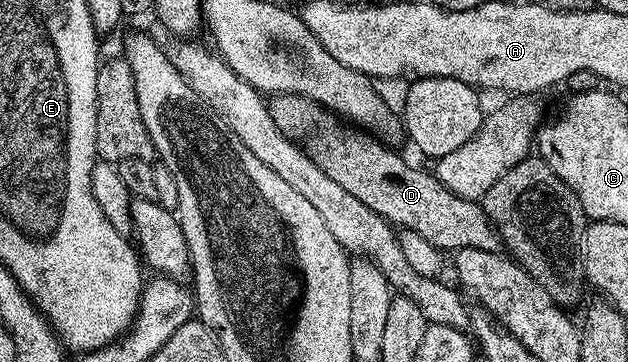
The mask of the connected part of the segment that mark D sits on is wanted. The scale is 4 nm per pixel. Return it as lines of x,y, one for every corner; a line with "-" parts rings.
275,95
268,100
268,105
271,121
275,121
285,138
303,145
320,171
327,173
331,181
343,185
351,197
359,197
367,209
381,215
394,228
414,230
445,253
456,253
462,247
495,252
502,250
501,234
493,228
480,202
453,194
428,170
416,171
384,142
376,138
365,140
344,131
333,119
313,123
319,112
318,104
304,99
302,95

